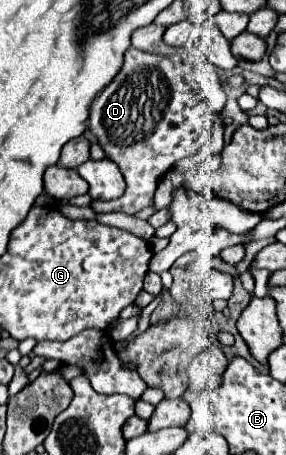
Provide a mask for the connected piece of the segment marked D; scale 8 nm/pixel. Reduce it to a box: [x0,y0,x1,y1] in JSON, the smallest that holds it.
[88,47,218,215]

